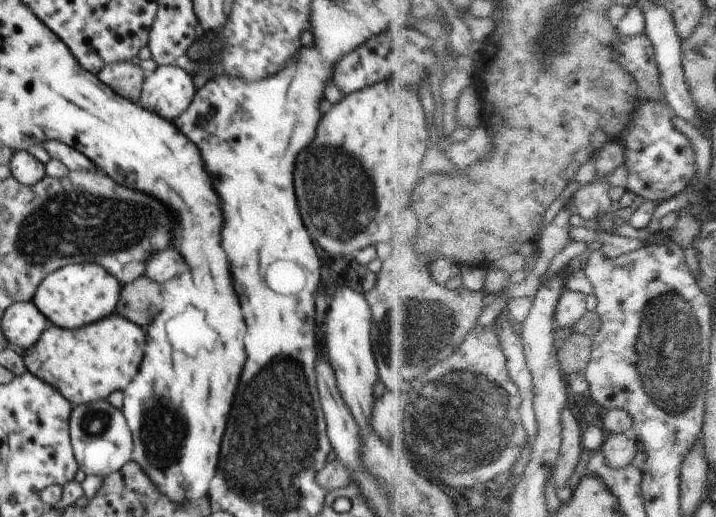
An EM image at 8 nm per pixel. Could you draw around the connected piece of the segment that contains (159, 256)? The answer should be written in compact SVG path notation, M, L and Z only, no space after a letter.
M170 248L170 250L162 250L156 252L156 256L149 256L146 260L146 267L144 268L144 276L161 284L176 278L182 272L182 266L188 266L186 260L180 256L178 250Z

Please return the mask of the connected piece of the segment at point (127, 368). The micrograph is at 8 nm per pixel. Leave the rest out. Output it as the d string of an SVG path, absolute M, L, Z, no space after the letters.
M114 312L98 322L77 329L48 326L40 340L26 351L23 359L28 371L53 385L75 406L107 400L114 390L124 390L138 374L144 348L146 332Z

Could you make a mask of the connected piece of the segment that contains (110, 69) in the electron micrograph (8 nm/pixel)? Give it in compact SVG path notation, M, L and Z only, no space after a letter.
M132 61L113 62L106 64L97 77L118 96L138 103L145 79L140 65L133 64Z

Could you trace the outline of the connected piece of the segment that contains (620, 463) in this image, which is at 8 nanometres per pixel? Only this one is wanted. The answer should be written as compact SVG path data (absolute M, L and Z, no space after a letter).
M634 434L609 435L602 447L606 460L616 470L628 468L638 458L638 443Z

